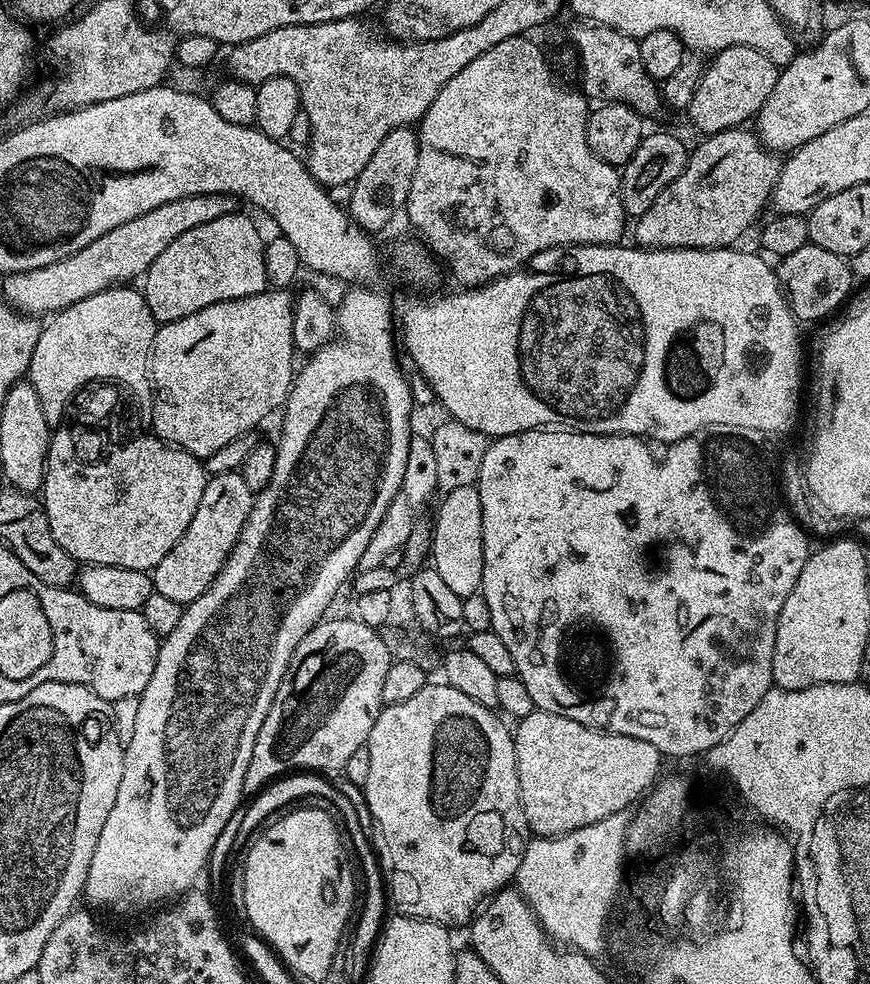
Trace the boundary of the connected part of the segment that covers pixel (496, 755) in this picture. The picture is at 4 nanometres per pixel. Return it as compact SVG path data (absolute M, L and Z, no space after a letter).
M443 682L428 683L407 702L381 707L374 722L374 730L370 730L368 735L366 746L370 750L370 778L366 778L366 786L362 793L366 812L372 815L372 820L376 823L376 836L380 839L378 842L375 841L374 851L379 859L380 871L383 873L386 896L391 907L393 904L399 915L438 922L455 930L459 924L467 925L485 901L495 896L501 888L509 887L515 881L518 866L522 866L522 854L525 846L528 845L530 833L524 807L520 801L516 741L510 728L507 728L503 722L505 723L493 709L474 702L474 698L462 694L462 690L454 690L454 686Z

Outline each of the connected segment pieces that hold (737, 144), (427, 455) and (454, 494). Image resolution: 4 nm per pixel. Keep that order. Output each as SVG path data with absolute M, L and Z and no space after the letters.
M747 127L727 128L713 136L704 136L701 144L697 148L691 149L686 166L682 170L682 174L678 174L678 178L674 178L674 182L670 182L670 186L666 186L666 190L662 190L662 194L658 194L658 198L654 198L654 203L650 205L650 210L646 210L646 214L642 214L636 221L636 240L635 243L642 248L726 248L737 243L736 239L755 222L761 219L760 211L765 207L769 207L772 199L772 191L780 177L781 157L777 153L767 149L760 142L760 137L755 131L749 130Z
M415 433L407 448L406 469L402 476L402 484L398 492L387 507L386 514L378 528L371 535L370 542L367 543L360 559L360 568L363 570L374 569L382 566L385 557L391 552L402 550L406 541L409 540L410 534L419 527L421 516L426 508L430 496L437 491L437 461L434 455L434 448L427 435Z
M476 485L459 487L443 493L440 505L436 508L436 525L431 525L430 535L432 546L430 549L430 564L437 574L460 597L474 596L480 592L482 582L482 522L484 521L484 507L482 498L478 494Z

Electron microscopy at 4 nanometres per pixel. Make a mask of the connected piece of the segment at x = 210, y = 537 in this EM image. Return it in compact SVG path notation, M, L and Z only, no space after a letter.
M239 471L209 476L206 490L202 490L202 502L198 502L198 510L194 518L190 518L186 534L178 538L170 554L166 554L150 573L154 591L185 606L195 602L212 585L238 542L253 499L254 493L242 482Z

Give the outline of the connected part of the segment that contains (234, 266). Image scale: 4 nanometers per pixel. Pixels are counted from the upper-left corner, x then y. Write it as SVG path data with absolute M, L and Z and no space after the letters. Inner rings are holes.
M235 211L222 218L214 218L214 222L194 226L194 230L186 230L186 234L174 238L174 242L170 242L170 246L166 246L166 250L162 250L158 258L154 258L154 262L142 277L142 291L146 306L150 306L150 314L154 314L160 324L186 318L186 314L194 314L218 302L253 296L269 287L264 257L265 237L260 237L260 232L250 217L240 215L239 211Z

